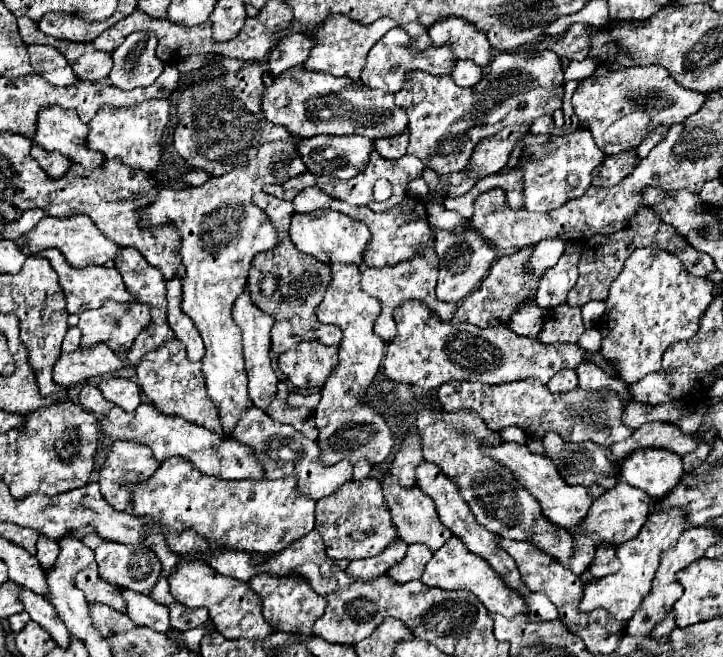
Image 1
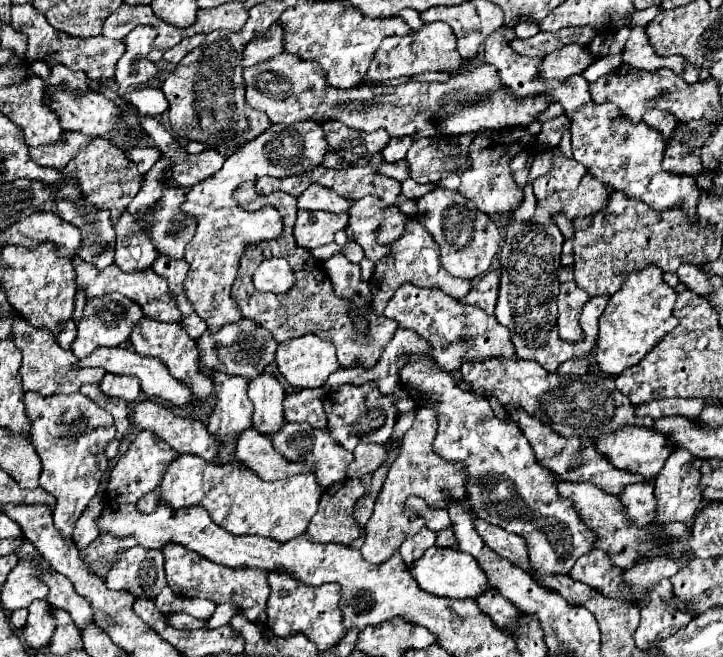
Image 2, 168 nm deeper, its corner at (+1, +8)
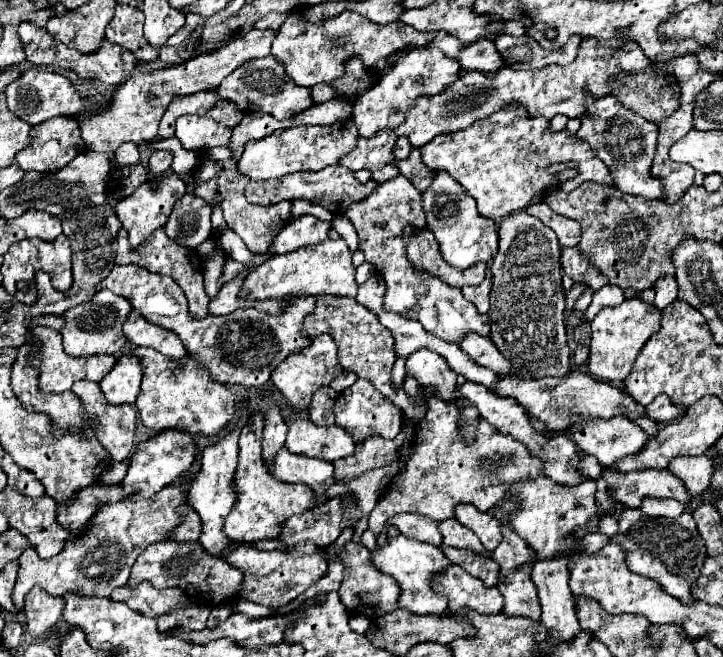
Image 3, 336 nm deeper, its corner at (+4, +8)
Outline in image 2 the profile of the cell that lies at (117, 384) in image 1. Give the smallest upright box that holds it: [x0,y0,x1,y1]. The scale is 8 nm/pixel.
[101,374,141,402]

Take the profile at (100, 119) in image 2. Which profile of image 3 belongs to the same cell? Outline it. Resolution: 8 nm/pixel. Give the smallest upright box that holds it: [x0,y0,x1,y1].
[6,68,84,126]

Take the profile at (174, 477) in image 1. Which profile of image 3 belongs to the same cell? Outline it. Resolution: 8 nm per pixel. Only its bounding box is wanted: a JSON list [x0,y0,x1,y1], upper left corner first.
[224,414,316,542]

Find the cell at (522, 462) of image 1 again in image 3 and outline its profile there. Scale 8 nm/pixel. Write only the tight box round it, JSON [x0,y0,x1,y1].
[610,508,706,602]

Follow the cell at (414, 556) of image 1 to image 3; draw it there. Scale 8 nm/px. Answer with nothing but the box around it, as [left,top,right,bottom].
[386,516,440,546]

